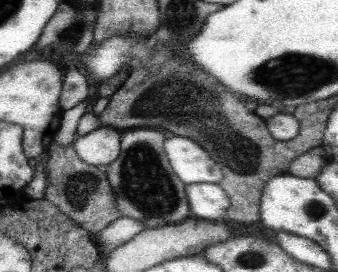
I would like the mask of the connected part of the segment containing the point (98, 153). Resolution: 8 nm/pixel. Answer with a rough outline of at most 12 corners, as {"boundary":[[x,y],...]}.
{"boundary":[[100,127],[73,146],[86,164],[107,166],[119,157],[119,130]]}

